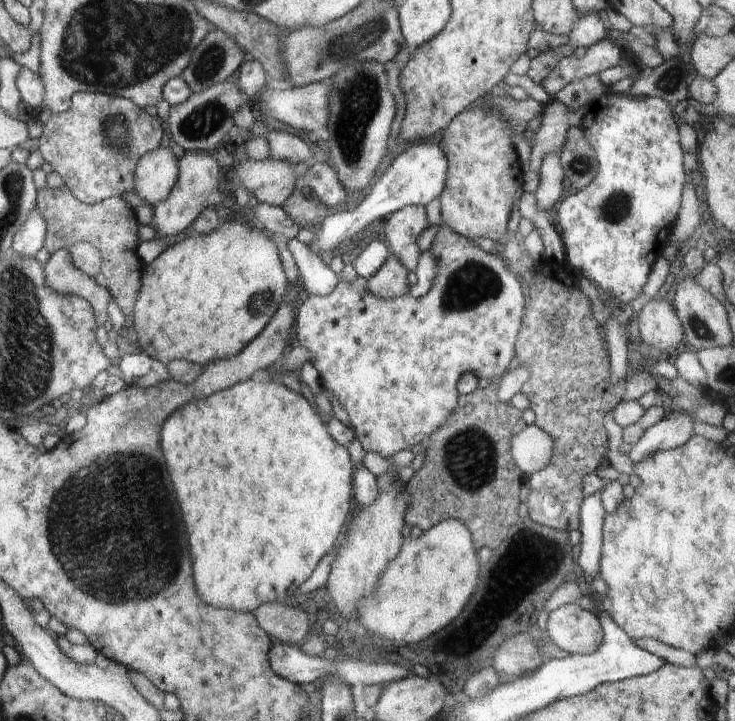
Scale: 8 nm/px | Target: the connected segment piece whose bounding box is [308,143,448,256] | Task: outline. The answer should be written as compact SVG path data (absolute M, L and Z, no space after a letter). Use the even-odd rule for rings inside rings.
M419 143L408 146L384 168L384 172L378 178L374 178L374 184L365 192L365 199L353 211L342 211L341 208L323 220L314 240L308 245L310 252L316 256L322 251L329 251L332 254L337 251L342 253L344 246L357 240L356 233L362 232L362 228L372 224L374 220L385 221L389 214L405 206L427 206L432 200L439 198L444 190L447 170L446 157L437 144Z

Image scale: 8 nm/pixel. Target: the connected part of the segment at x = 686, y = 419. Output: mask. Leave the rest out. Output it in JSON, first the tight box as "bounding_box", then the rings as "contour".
{"bounding_box":[627,411,697,465],"contour":[[[672,411],[658,422],[648,428],[642,438],[636,442],[634,448],[627,452],[633,465],[642,462],[648,454],[658,450],[673,449],[686,444],[694,436],[694,423],[697,421],[684,411]]]}

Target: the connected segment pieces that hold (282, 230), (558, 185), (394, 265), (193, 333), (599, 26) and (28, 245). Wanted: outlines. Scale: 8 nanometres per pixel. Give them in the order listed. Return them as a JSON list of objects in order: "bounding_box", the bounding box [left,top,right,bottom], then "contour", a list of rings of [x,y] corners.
[{"bounding_box":[248,202,301,240],"contour":[[[257,202],[254,208],[248,208],[254,212],[256,220],[260,220],[260,224],[264,224],[271,234],[282,234],[288,240],[294,240],[298,236],[301,227],[296,220],[292,220],[282,207],[268,206]]]},{"bounding_box":[534,153,564,210],"contour":[[[560,153],[548,154],[540,164],[540,180],[538,183],[538,190],[534,192],[538,208],[548,210],[552,208],[557,200],[560,200],[564,186],[564,172],[562,164],[560,164]]]},{"bounding_box":[366,255,411,299],"contour":[[[390,255],[380,270],[366,281],[366,288],[380,299],[408,297],[411,287],[408,284],[408,272],[396,256]]]},{"bounding_box":[132,219,290,366],"contour":[[[224,219],[224,224],[220,223],[214,232],[206,236],[171,241],[148,268],[144,267],[132,311],[132,339],[136,349],[159,360],[164,366],[176,359],[206,366],[242,352],[242,348],[264,330],[289,293],[290,284],[276,244],[240,219]]]},{"bounding_box":[568,14,608,50],"contour":[[[588,14],[579,18],[572,27],[568,34],[569,42],[576,48],[584,47],[588,50],[592,45],[606,38],[608,29],[603,15]]]},{"bounding_box":[11,207,46,258],"contour":[[[34,207],[30,216],[26,218],[26,222],[22,226],[18,226],[11,248],[22,256],[34,258],[43,247],[45,234],[46,222]]]}]

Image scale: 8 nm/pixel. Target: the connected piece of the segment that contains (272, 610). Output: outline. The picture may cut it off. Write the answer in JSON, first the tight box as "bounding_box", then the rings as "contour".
{"bounding_box":[254,603,314,646],"contour":[[[290,603],[262,604],[254,616],[266,634],[278,638],[284,644],[300,646],[313,631],[314,621],[309,614]]]}

